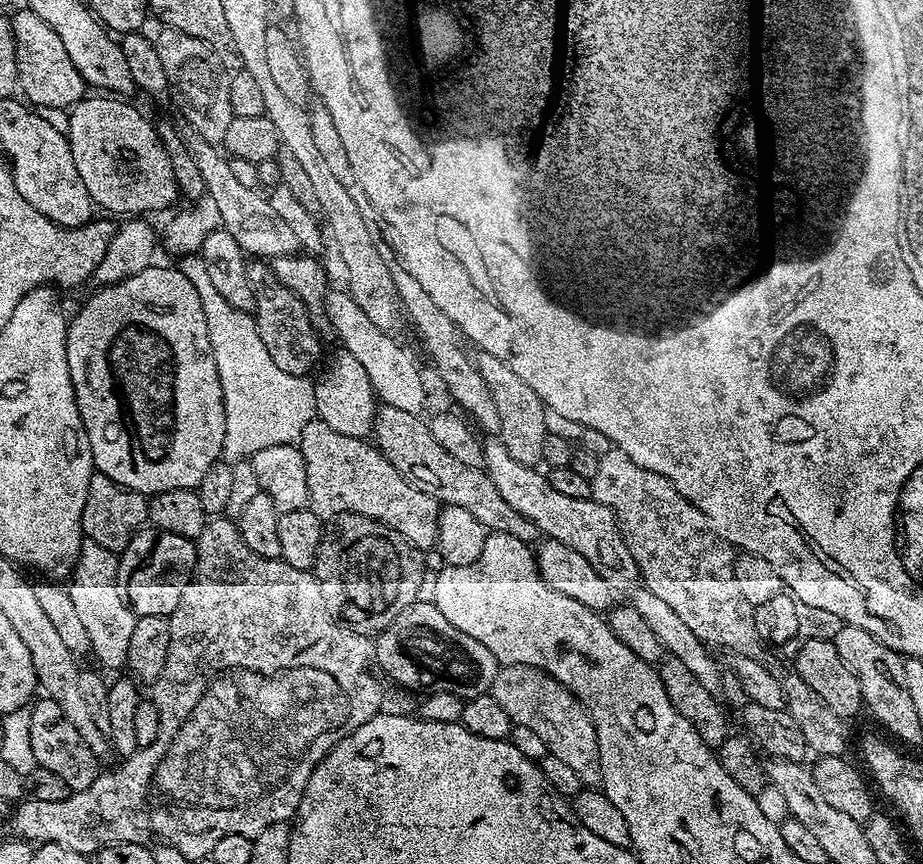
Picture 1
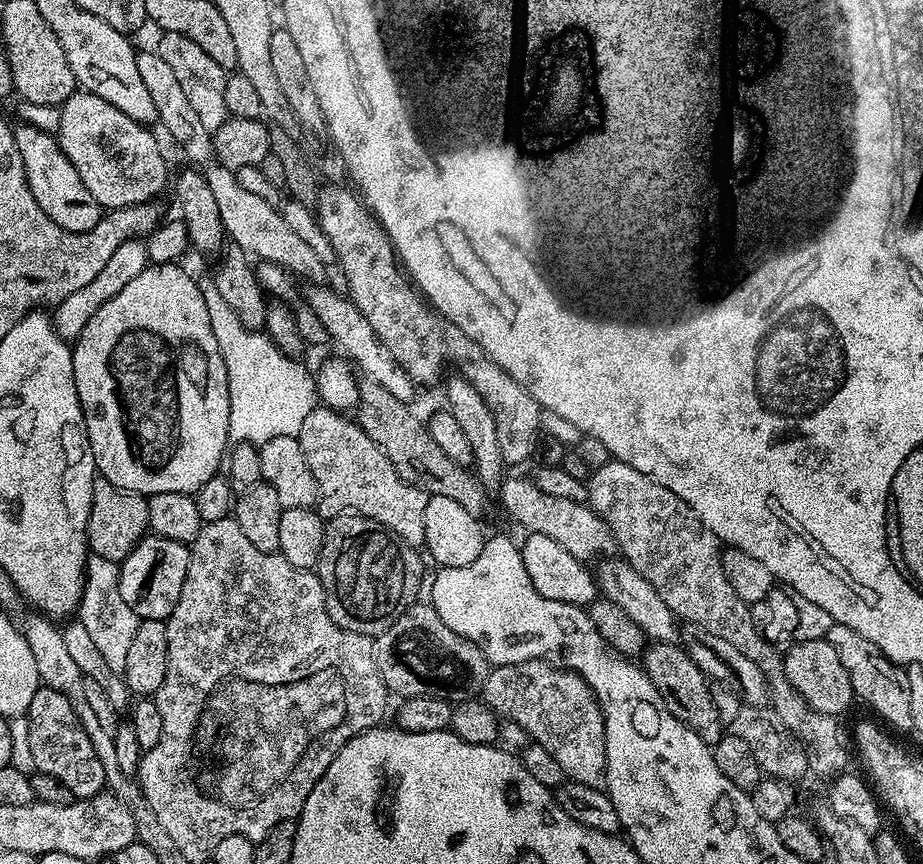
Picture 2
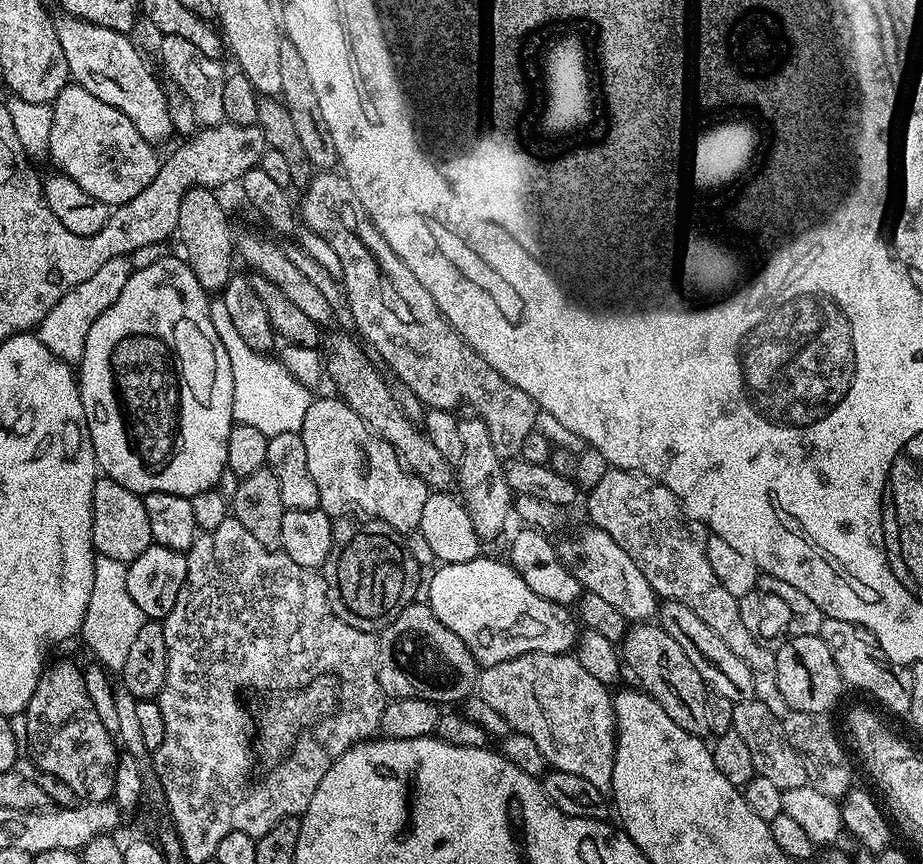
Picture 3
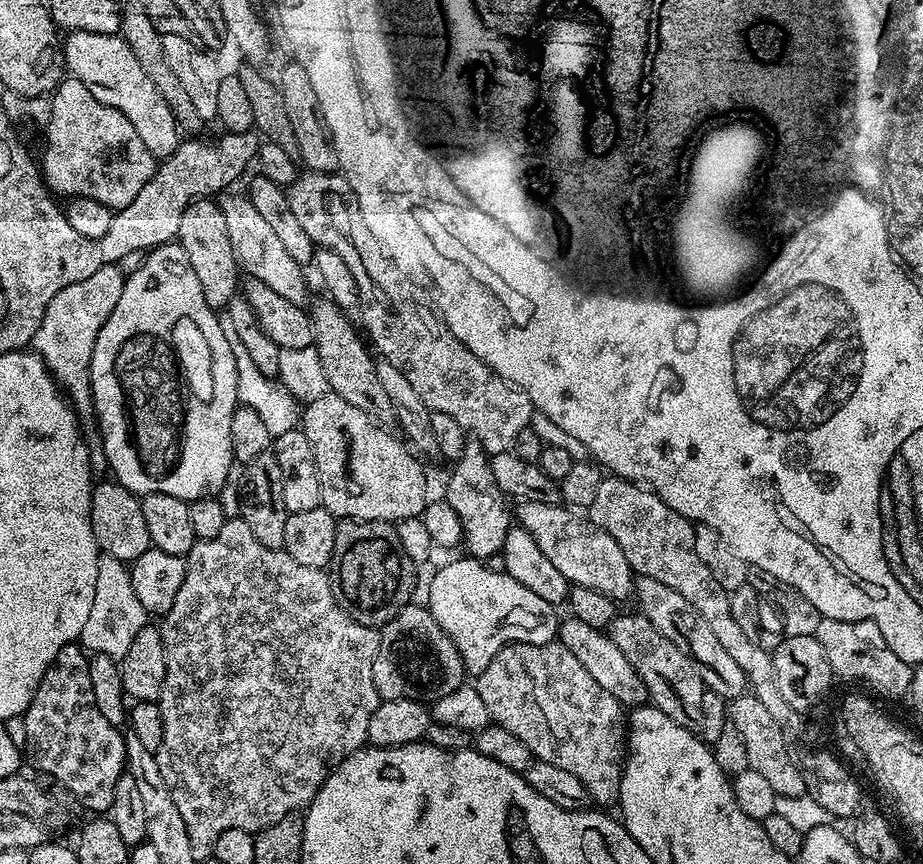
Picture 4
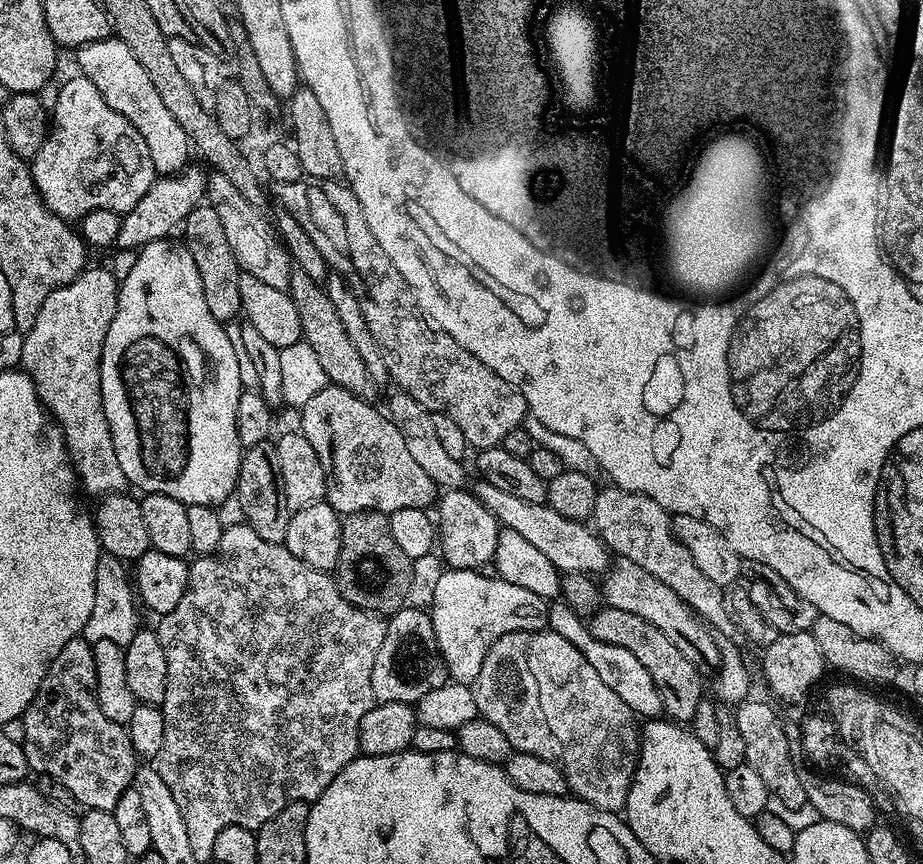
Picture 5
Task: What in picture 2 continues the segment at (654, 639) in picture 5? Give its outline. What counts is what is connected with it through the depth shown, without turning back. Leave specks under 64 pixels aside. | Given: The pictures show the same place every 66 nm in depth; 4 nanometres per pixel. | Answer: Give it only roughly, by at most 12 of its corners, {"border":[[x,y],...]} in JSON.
{"border":[[652,642],[642,667],[666,710],[715,746],[713,689],[679,643]]}

